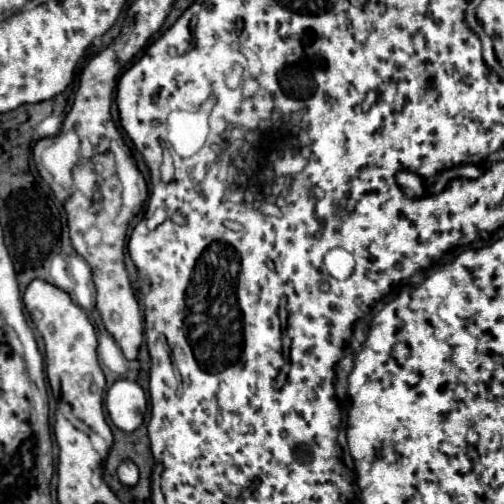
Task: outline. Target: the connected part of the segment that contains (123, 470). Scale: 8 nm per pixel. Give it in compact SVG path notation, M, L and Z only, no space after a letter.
M123 461L121 467L117 469L117 475L125 487L135 487L139 481L139 469L133 461Z

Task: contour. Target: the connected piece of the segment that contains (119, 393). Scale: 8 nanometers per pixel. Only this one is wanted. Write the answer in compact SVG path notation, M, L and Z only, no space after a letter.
M119 379L107 391L107 413L113 425L121 431L135 431L143 423L147 411L145 391L135 381Z

